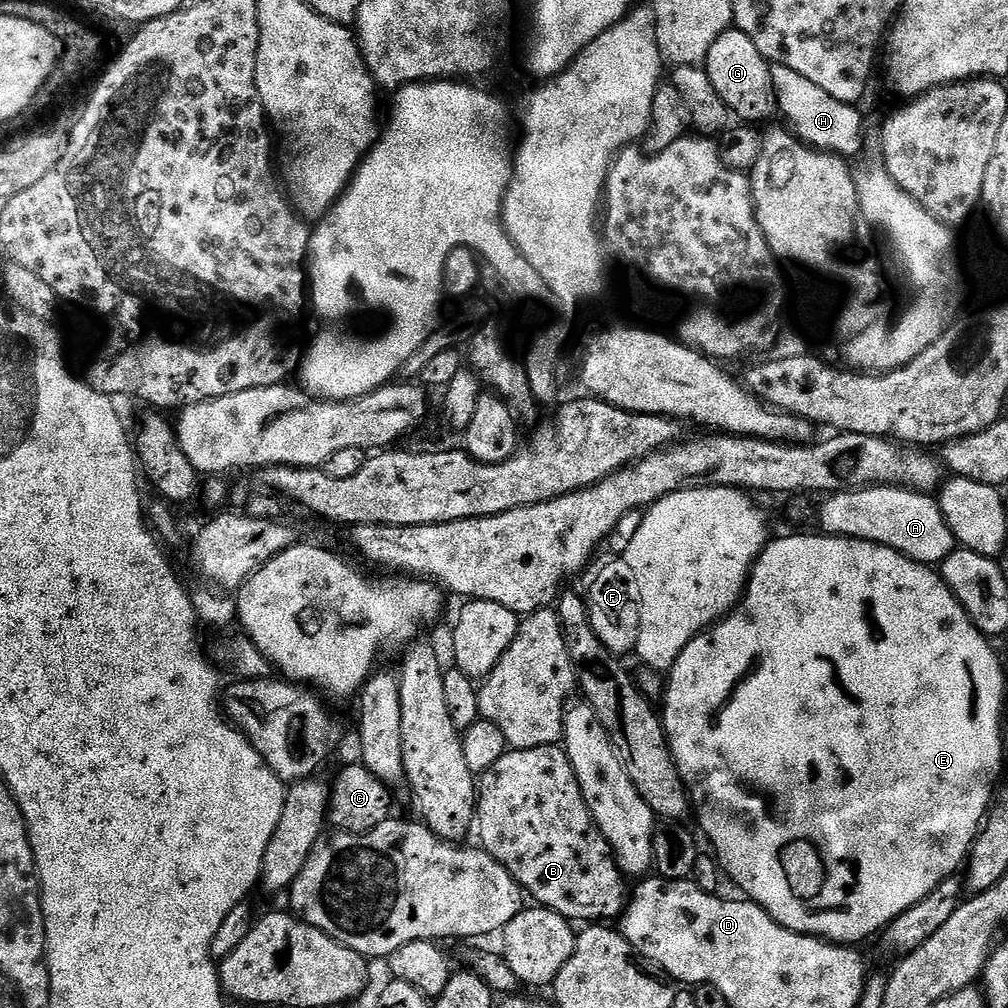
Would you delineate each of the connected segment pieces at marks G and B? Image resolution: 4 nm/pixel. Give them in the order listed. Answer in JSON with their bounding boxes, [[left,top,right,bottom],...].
[[704,27,775,124],[475,744,626,922]]

